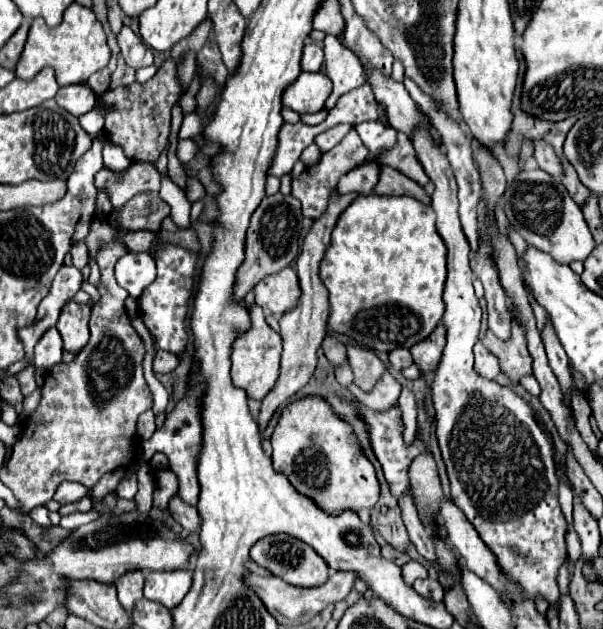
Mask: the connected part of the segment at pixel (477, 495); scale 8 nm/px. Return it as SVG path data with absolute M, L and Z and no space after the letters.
M420 128L414 130L410 136L416 156L420 164L424 166L428 178L434 182L436 190L432 194L432 208L436 212L436 228L442 240L448 248L448 278L444 288L444 316L442 326L446 328L446 348L440 360L438 370L432 378L432 402L436 406L436 436L440 442L442 458L446 462L450 488L454 496L454 504L466 514L466 518L472 522L472 526L478 530L480 538L488 544L490 550L494 550L502 570L520 586L530 598L536 598L542 594L550 604L558 602L558 586L556 586L556 570L560 568L560 562L564 562L566 554L566 520L562 516L560 504L558 504L558 478L556 478L556 466L554 466L554 444L548 438L548 434L540 428L536 422L530 406L512 390L506 386L500 386L494 380L488 380L480 376L474 370L474 354L472 348L478 342L480 334L480 318L482 310L478 304L478 298L474 296L472 288L472 270L470 270L470 248L468 240L464 238L460 220L458 220L458 186L450 168L450 162L446 158L446 152L442 148L442 142L430 134L430 130Z

